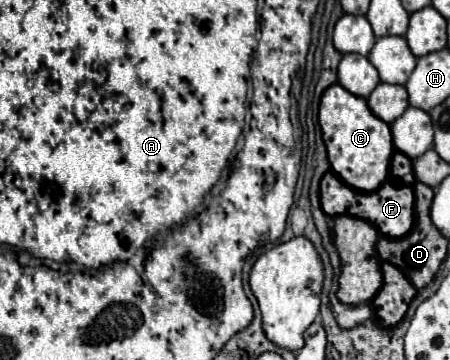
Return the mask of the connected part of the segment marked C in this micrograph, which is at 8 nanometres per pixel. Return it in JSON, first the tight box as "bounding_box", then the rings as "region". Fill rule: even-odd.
{"bounding_box":[318,84,392,192],"region":[[[332,84],[320,98],[318,120],[322,128],[322,140],[328,150],[328,162],[334,174],[350,188],[372,192],[382,186],[388,176],[388,164],[392,158],[392,134],[390,126],[372,116],[364,98],[358,98],[344,90],[340,84]]]}

